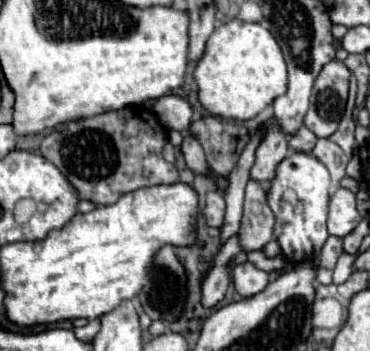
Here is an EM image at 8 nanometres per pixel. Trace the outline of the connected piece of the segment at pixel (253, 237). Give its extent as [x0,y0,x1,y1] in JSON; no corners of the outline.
[239,181,275,251]

